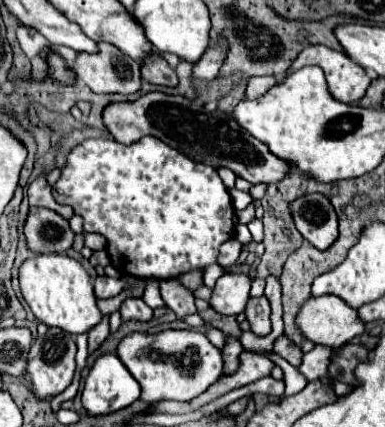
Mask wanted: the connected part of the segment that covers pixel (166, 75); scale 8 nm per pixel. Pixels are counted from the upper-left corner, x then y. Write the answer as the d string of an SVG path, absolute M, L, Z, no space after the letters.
M156 54L152 56L152 60L148 60L148 64L142 66L142 78L150 84L160 84L160 86L178 86L178 76L176 72L166 64L166 60Z

